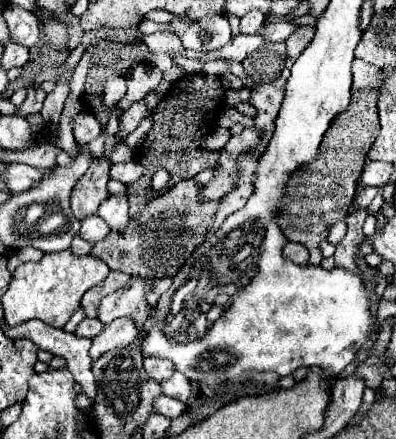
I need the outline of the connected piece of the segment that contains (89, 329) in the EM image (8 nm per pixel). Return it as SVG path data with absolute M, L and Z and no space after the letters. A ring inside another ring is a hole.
M85 317L79 325L77 325L77 335L81 335L81 337L87 337L87 339L93 339L93 337L97 337L99 333L101 333L101 329L103 329L103 323L99 321L99 319L89 319L89 317Z

